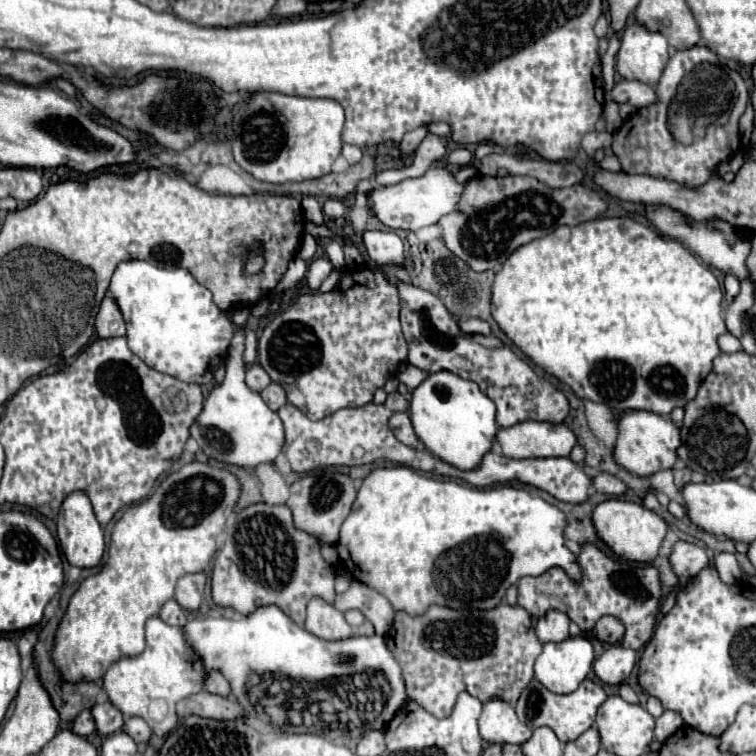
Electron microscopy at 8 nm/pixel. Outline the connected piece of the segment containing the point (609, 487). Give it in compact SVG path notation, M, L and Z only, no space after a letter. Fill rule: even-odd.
M599 473L593 479L593 487L605 495L623 495L627 491L627 485L621 479L615 479L613 475L607 475L607 473Z

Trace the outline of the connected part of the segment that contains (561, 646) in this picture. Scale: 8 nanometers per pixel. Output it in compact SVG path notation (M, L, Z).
M587 637L547 643L535 661L535 679L553 693L571 693L589 675L593 657L593 647Z

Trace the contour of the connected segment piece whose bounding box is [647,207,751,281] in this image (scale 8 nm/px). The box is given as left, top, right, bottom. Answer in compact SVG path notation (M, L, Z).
M649 207L647 209L647 219L663 233L669 235L677 241L681 241L689 251L697 253L707 265L713 265L717 269L721 269L723 273L733 273L735 277L739 277L739 281L743 281L749 271L745 265L745 259L751 251L751 233L749 231L739 231L733 225L719 221L719 219L709 219L709 221L693 221L689 217L685 217L683 213L669 209L669 207Z

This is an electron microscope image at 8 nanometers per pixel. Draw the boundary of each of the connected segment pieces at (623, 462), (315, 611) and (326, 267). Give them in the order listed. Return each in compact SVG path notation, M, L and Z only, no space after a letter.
M627 411L617 427L619 427L619 437L613 453L615 461L623 469L639 477L651 477L657 471L673 469L677 461L677 449L681 443L681 431L673 421L669 421L669 417L655 415L649 411Z
M319 597L311 599L311 603L307 603L305 629L309 633L317 635L319 639L329 639L329 641L331 639L347 639L355 633L347 625L343 613Z
M327 257L315 259L315 261L311 263L309 271L307 271L307 283L309 283L309 287L311 287L311 289L319 289L319 285L329 277L329 273L331 273L333 269L335 269L335 267L333 267L333 263L331 263Z

